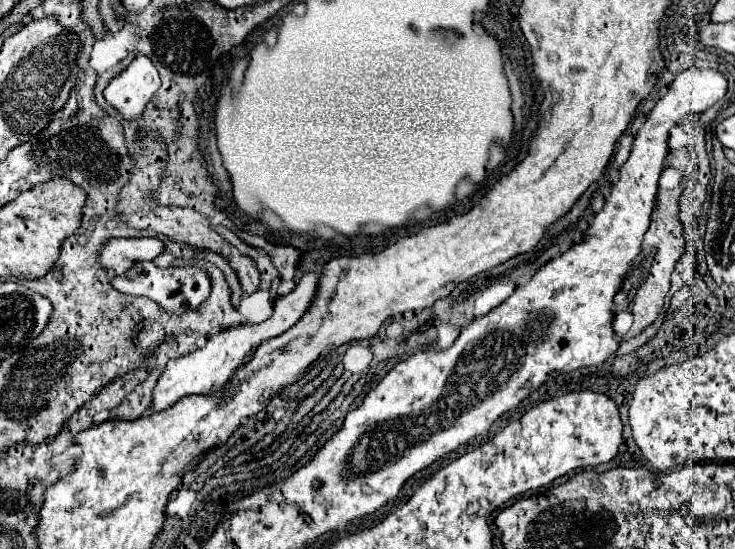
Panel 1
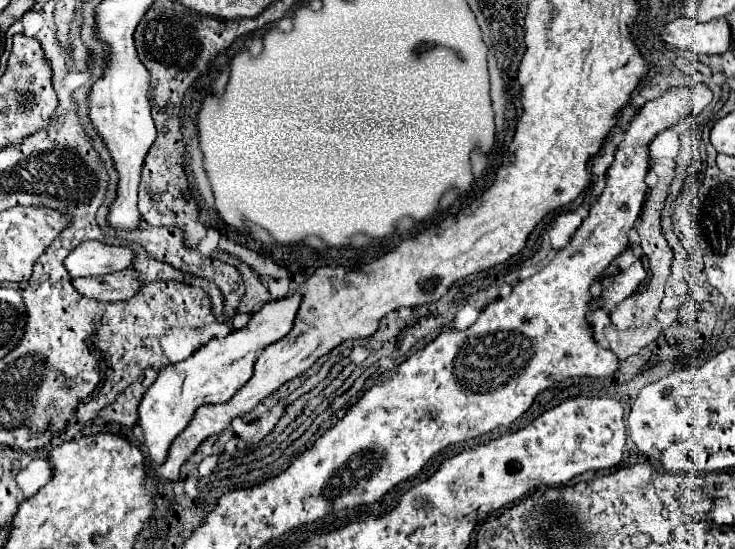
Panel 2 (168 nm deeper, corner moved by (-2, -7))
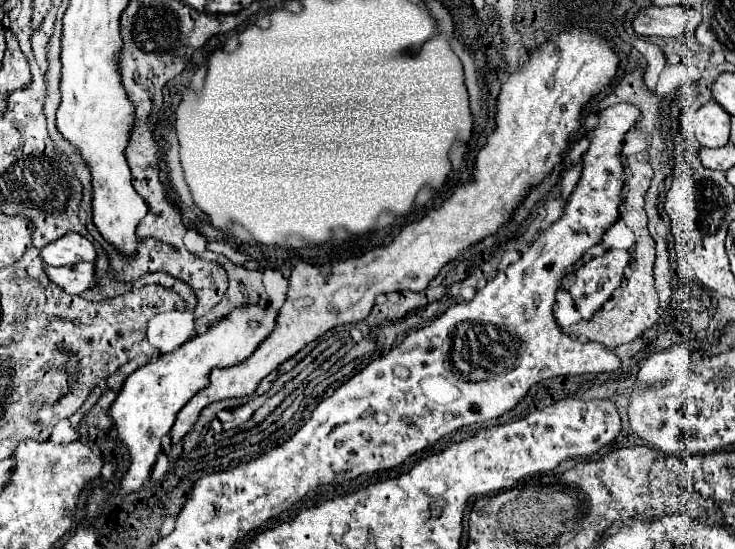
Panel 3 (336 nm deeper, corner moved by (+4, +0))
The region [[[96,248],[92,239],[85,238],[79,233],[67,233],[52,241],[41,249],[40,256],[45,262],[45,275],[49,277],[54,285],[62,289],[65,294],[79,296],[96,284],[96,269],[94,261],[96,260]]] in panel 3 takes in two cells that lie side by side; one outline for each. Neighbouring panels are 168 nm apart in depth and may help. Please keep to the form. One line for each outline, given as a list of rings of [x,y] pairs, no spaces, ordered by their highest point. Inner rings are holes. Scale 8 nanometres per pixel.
[[[67,233],[41,249],[40,256],[45,266],[61,267],[79,262],[94,263],[96,248],[92,239],[79,233]]]
[[[90,262],[61,267],[45,266],[45,275],[65,294],[72,296],[79,296],[96,284],[96,269]]]

